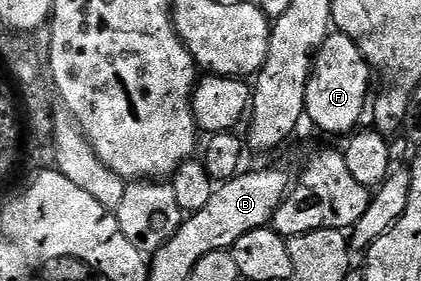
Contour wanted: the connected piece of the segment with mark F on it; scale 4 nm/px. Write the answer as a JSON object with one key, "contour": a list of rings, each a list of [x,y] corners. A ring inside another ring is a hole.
{"contour":[[[335,31],[327,37],[312,65],[306,87],[306,116],[327,133],[354,132],[362,115],[369,91],[371,68],[355,41]]]}

